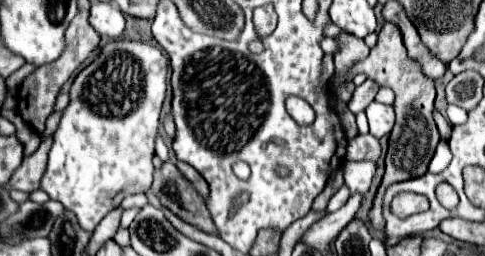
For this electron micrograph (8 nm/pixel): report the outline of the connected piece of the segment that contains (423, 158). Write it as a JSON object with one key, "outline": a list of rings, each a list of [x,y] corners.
{"outline":[[[384,23],[380,33],[378,33],[378,43],[370,49],[370,55],[356,63],[346,79],[336,79],[336,83],[346,83],[352,81],[354,75],[358,73],[366,73],[372,81],[376,81],[380,87],[390,87],[396,95],[396,125],[390,133],[390,143],[388,143],[388,155],[386,155],[386,173],[382,177],[382,183],[378,187],[378,193],[374,197],[374,205],[368,213],[370,225],[380,231],[382,229],[382,197],[386,187],[390,187],[392,183],[398,181],[406,181],[406,179],[414,179],[414,177],[422,177],[428,169],[428,163],[436,151],[436,145],[440,141],[436,123],[432,119],[432,111],[434,111],[434,97],[436,97],[436,89],[434,89],[434,81],[430,81],[428,77],[422,77],[422,73],[418,73],[418,65],[414,65],[414,61],[410,61],[410,57],[406,57],[406,47],[402,45],[402,37],[398,33],[396,25]]]}

